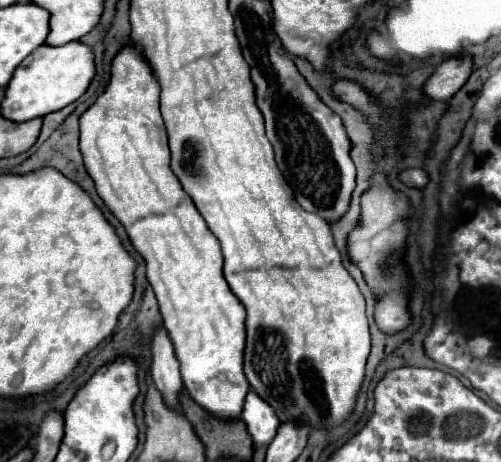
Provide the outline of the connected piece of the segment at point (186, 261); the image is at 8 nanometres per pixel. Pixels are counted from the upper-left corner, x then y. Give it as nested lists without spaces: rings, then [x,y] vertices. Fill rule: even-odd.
[[[134,45],[122,49],[112,61],[112,77],[106,91],[80,117],[80,151],[84,155],[86,171],[96,183],[100,199],[124,225],[134,249],[146,261],[146,275],[156,293],[164,329],[170,333],[170,341],[174,341],[186,391],[194,397],[194,401],[198,401],[198,405],[210,409],[214,417],[240,417],[246,393],[250,391],[250,383],[242,373],[246,309],[242,309],[242,303],[230,293],[230,287],[222,277],[224,259],[218,239],[208,231],[208,225],[190,201],[190,195],[182,189],[170,169],[170,151],[164,121],[160,117],[158,95],[158,81],[140,51],[134,49]]]

